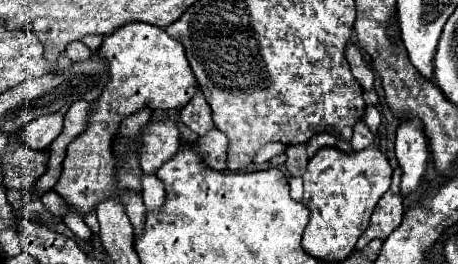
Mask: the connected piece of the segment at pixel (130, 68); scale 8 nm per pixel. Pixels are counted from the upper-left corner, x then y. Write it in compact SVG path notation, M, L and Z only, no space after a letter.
M127 23L105 35L99 57L107 61L107 83L97 101L91 103L91 113L87 117L87 127L67 145L67 157L63 161L63 173L55 185L55 191L71 203L81 215L93 211L103 197L117 193L115 187L115 167L111 157L111 137L117 131L117 121L125 119L133 111L143 107L155 109L179 109L197 89L195 77L189 69L183 47L171 39L165 29L147 23Z

